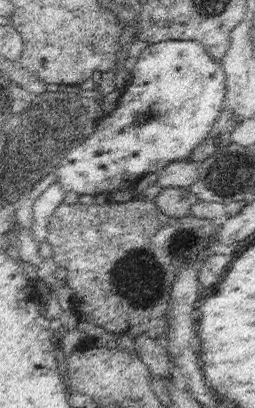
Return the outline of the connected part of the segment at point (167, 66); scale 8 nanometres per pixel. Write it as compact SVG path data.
M164 40L144 48L134 68L130 71L132 82L123 91L119 107L106 114L95 128L94 134L74 149L56 169L58 183L69 194L89 194L116 192L132 187L145 174L160 174L168 165L176 161L191 159L198 146L206 142L214 130L224 110L229 94L229 83L224 65L218 62L200 41Z

